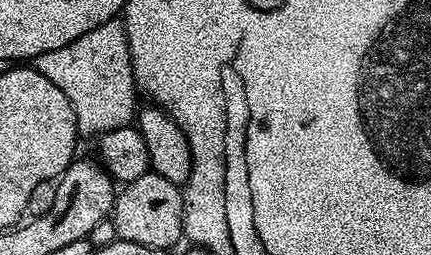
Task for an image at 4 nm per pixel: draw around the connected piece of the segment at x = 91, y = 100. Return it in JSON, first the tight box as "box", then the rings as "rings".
{"box":[32,19,138,137],"rings":[[[121,19],[104,22],[68,46],[36,56],[32,66],[64,91],[73,108],[79,135],[83,137],[99,136],[112,129],[129,127],[137,115],[138,87],[134,83],[126,27]]]}

